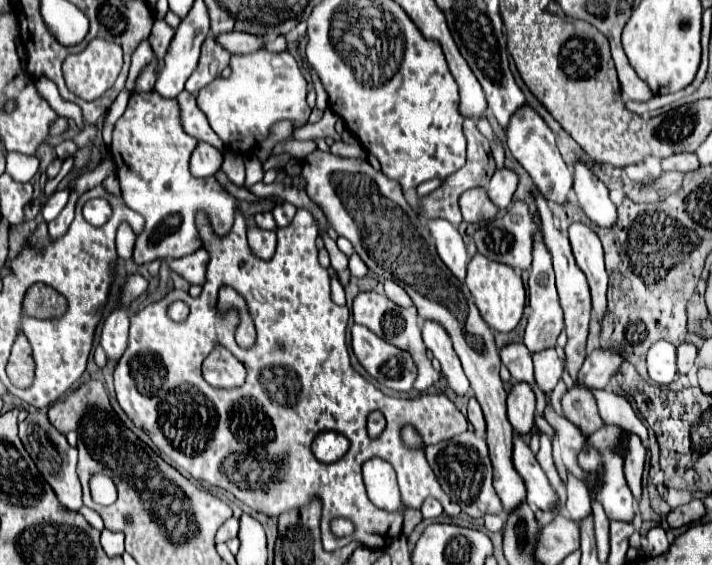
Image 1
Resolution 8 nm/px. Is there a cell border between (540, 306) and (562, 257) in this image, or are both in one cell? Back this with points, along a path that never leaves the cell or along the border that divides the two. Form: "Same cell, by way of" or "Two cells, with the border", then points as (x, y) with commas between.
Two cells, with the border (539, 230), (541, 231), (543, 242), (549, 254), (551, 254), (559, 304), (563, 311), (564, 330)

